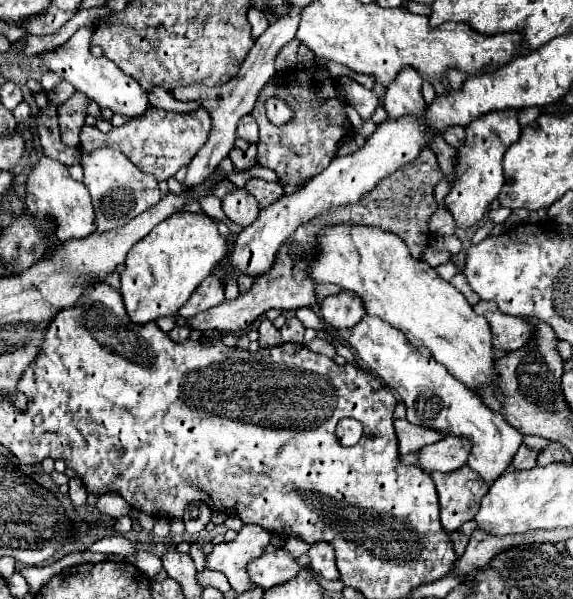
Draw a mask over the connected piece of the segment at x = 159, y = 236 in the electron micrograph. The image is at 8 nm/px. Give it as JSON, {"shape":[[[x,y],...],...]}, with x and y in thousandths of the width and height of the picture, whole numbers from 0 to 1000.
{"shape":[[[309,354],[295,361],[222,424],[218,451],[211,454],[211,494],[225,531],[236,541],[257,541],[277,528],[309,524],[389,427],[396,427],[396,401],[382,391],[375,364],[358,354]]]}

